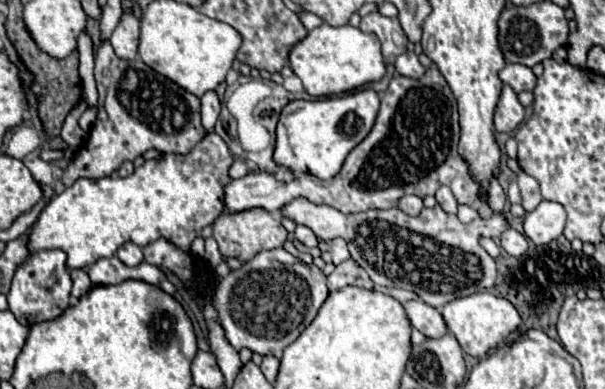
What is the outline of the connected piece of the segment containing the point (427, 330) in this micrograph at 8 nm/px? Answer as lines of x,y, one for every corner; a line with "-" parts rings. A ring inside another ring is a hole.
408,300
404,304
406,316
410,320
410,324
420,330
424,336
428,338
440,338
442,334
446,334
446,324
442,320
442,314
432,308
430,304
422,302
422,300

